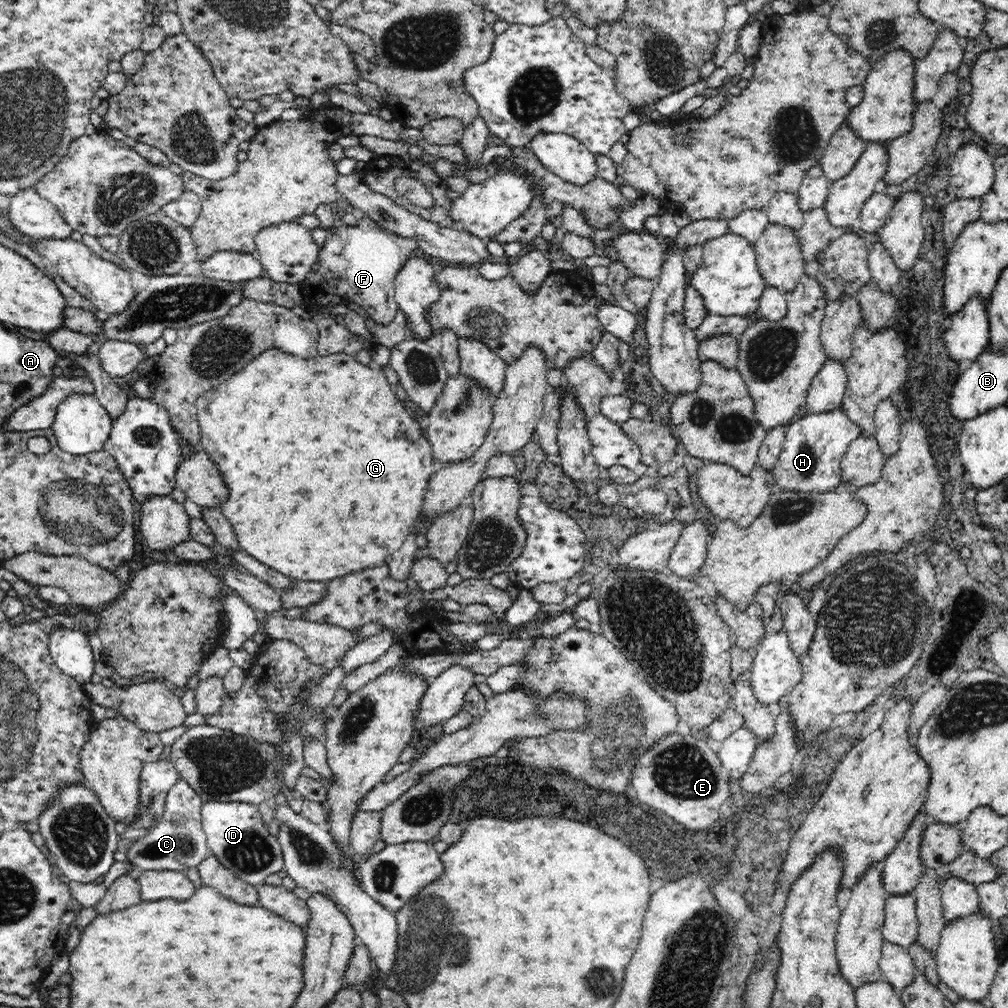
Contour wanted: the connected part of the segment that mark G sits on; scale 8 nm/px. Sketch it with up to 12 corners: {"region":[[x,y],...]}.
{"region":[[268,348],[202,391],[242,550],[384,565],[438,467],[382,369]]}

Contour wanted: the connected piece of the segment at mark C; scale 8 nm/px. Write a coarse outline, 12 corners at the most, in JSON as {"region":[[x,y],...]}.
{"region":[[186,779],[164,814],[126,853],[135,876],[186,872],[210,854],[200,808]]}

